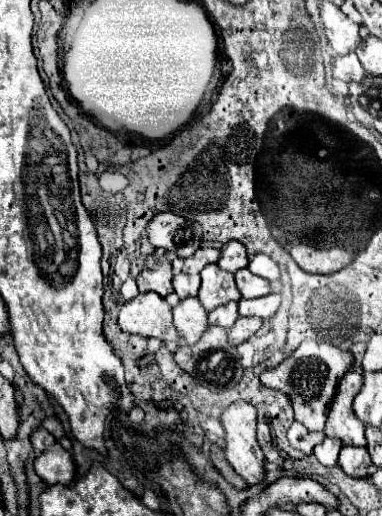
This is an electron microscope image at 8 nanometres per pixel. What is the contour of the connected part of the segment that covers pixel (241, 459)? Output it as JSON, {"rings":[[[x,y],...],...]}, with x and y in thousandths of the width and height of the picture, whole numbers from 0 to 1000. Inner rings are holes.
{"rings":[[[639,775],[607,779],[576,806],[586,829],[586,884],[649,934],[691,930],[691,880],[670,857],[670,791]]]}

